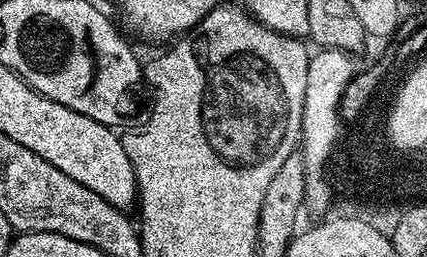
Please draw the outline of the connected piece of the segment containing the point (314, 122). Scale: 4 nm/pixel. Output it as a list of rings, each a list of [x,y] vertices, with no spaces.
[[[316,49],[309,60],[309,76],[305,80],[305,104],[303,105],[303,133],[301,153],[304,160],[304,203],[315,210],[323,210],[331,202],[333,186],[325,177],[325,167],[331,154],[337,149],[339,138],[339,101],[357,73],[354,57],[344,50]]]

